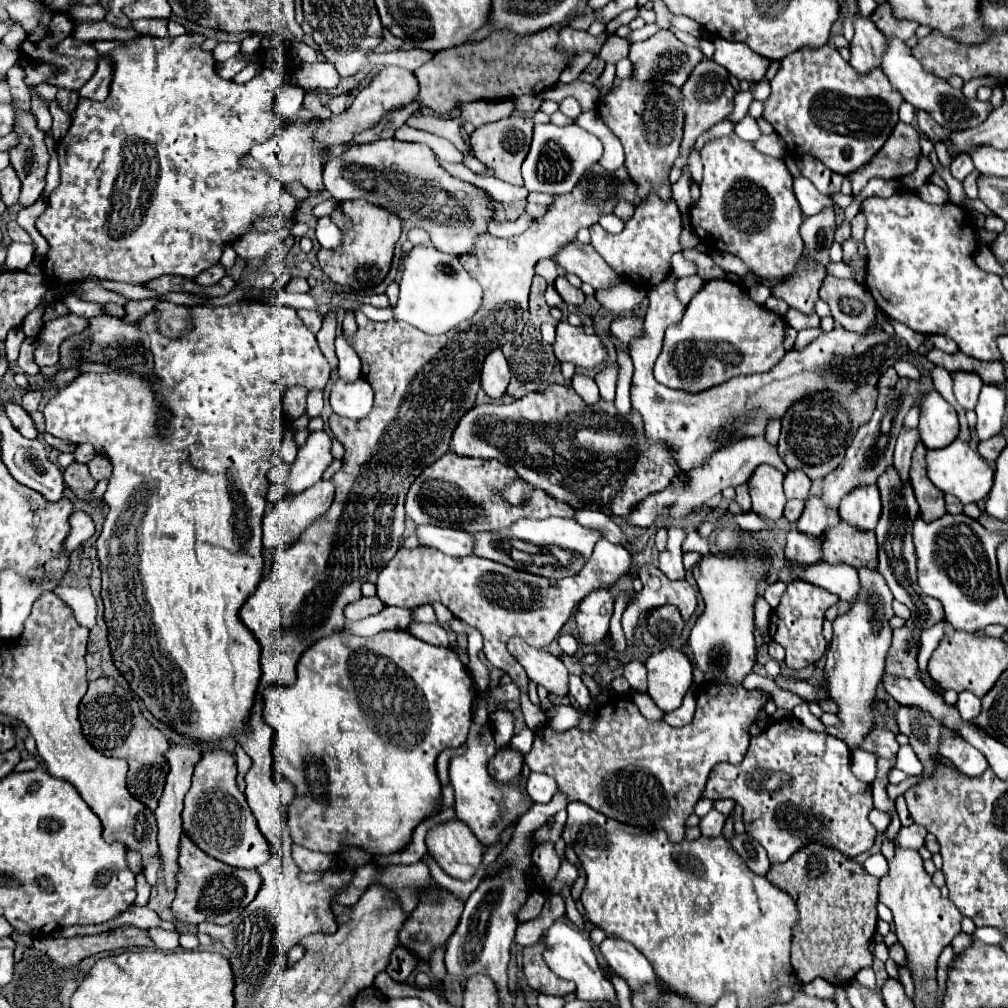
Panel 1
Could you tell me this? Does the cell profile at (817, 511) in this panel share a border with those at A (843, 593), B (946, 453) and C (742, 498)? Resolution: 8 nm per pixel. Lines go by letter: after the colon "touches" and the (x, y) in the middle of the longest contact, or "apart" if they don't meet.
A: apart
B: apart
C: apart

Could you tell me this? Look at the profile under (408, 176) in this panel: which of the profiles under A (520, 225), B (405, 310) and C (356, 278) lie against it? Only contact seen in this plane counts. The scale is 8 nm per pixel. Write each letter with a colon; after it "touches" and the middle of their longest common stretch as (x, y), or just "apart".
A: touches (488, 223)
B: touches (444, 251)
C: touches (376, 206)

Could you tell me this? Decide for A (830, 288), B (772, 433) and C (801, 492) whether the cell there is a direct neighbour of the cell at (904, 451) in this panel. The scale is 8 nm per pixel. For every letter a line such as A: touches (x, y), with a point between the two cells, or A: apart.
A: apart
B: apart
C: apart

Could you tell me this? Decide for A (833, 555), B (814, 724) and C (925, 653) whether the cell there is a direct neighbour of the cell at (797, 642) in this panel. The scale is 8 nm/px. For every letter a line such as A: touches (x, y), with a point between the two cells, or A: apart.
A: apart
B: apart
C: apart

